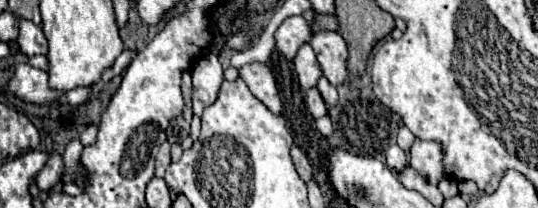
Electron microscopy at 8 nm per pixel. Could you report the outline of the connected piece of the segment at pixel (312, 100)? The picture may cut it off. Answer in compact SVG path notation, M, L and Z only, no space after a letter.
M312 87L312 89L308 91L306 107L308 107L308 111L312 113L312 117L314 117L314 119L318 119L318 117L322 117L322 115L326 115L326 113L328 113L326 103L324 103L324 99L322 99L322 95L320 95L320 91L318 91L316 87Z

